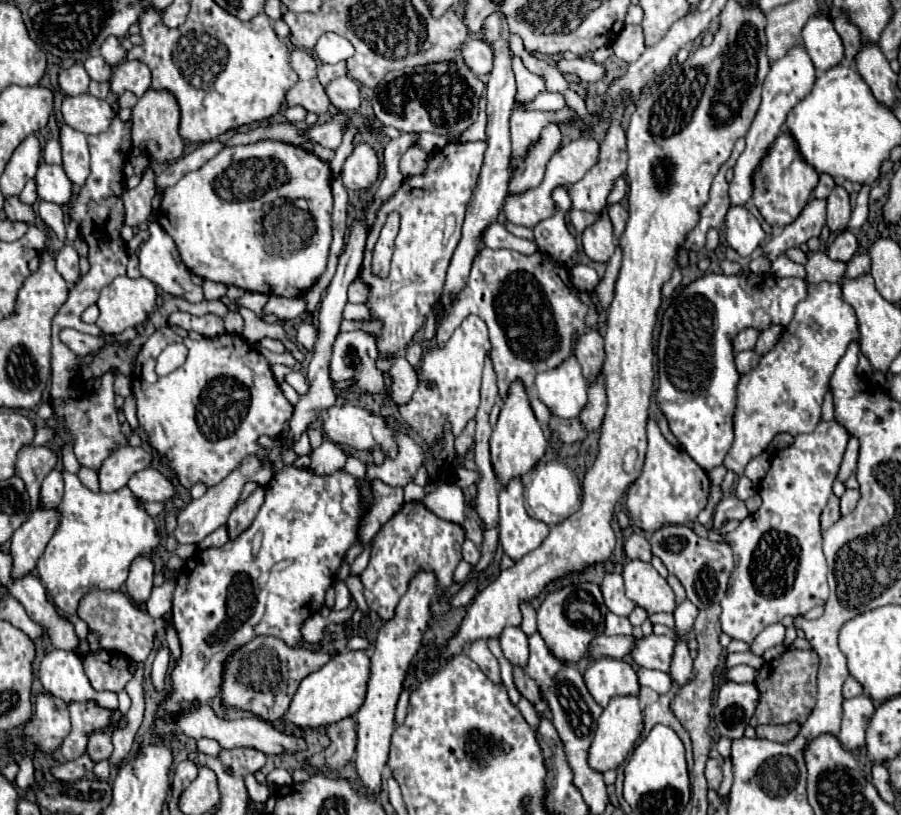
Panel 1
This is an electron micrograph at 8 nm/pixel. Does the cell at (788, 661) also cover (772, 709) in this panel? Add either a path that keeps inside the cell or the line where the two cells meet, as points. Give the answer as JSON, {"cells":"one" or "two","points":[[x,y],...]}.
{"cells":"one","points":[[790,680]]}

